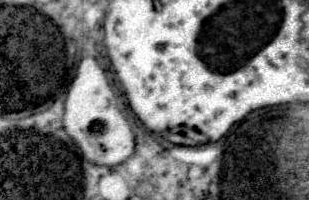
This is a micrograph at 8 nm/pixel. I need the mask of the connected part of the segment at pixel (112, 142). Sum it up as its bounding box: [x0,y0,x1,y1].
[64,57,136,167]

